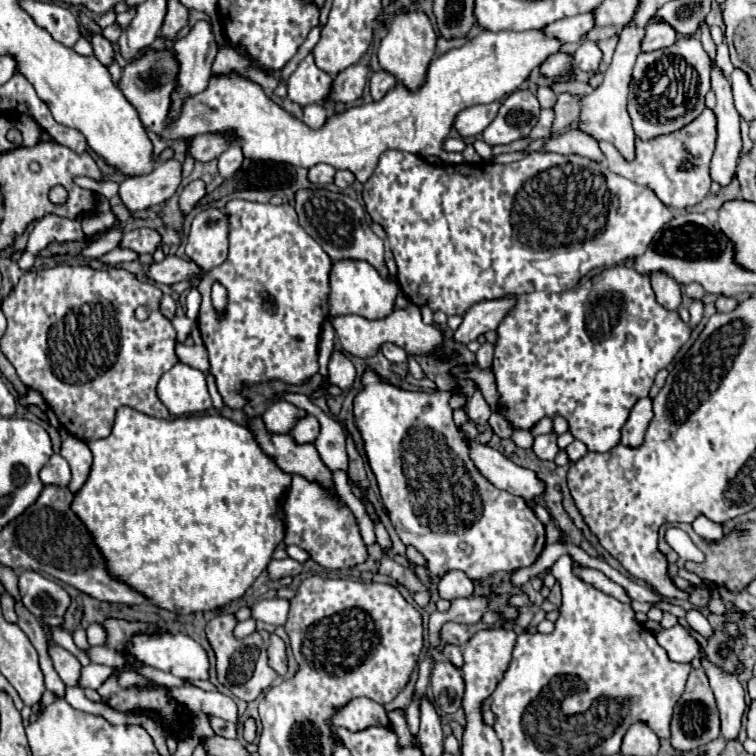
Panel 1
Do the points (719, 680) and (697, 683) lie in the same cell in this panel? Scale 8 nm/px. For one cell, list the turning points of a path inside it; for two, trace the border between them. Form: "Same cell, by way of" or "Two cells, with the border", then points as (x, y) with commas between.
Two cells, with the border (702, 668), (708, 677), (710, 688), (717, 702), (721, 720), (721, 736)

